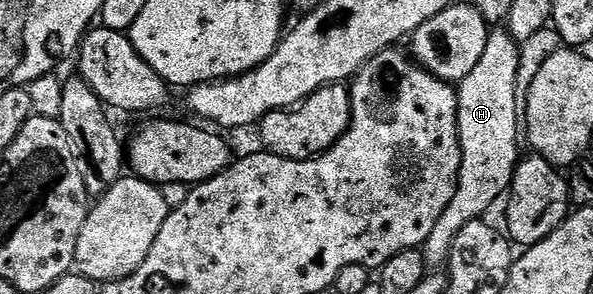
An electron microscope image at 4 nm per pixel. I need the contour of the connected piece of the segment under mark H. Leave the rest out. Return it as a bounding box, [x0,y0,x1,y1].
[423,30,521,268]

